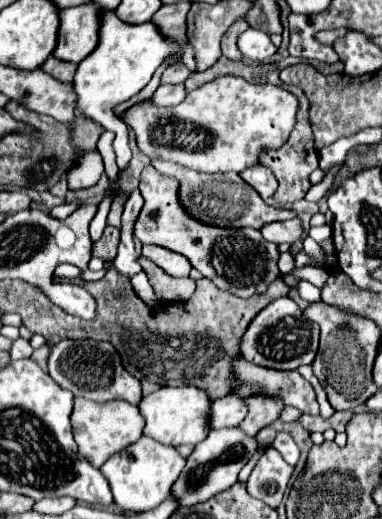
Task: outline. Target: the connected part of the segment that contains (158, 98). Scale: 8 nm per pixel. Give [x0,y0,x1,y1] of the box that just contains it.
[153,85,185,107]

